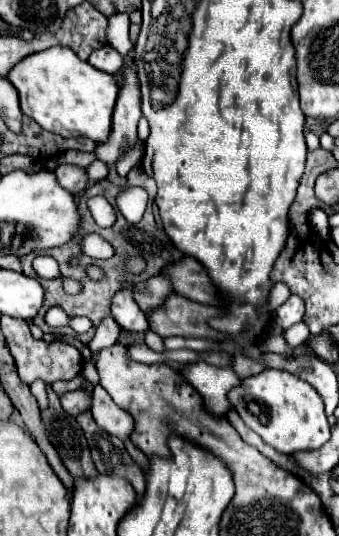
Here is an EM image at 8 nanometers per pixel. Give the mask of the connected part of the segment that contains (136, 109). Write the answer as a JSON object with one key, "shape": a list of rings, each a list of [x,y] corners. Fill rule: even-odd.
{"shape":[[[134,65],[124,67],[124,85],[120,89],[116,107],[114,107],[114,121],[112,121],[112,135],[110,141],[96,147],[98,159],[106,163],[116,163],[128,149],[134,149],[138,143],[136,127],[138,119],[142,117],[140,111],[140,85],[136,77]]]}

